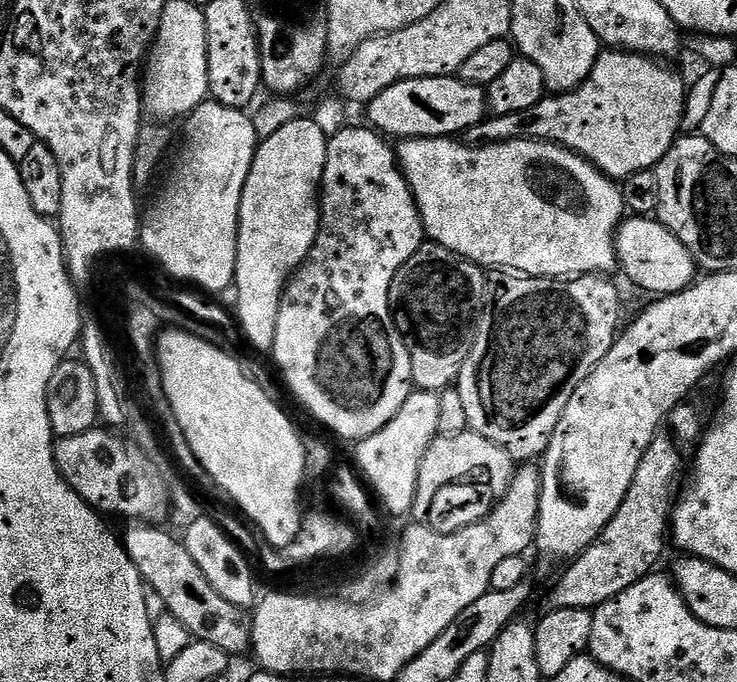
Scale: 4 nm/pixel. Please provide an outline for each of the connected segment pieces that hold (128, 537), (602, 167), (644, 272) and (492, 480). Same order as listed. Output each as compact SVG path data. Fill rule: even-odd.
M136 522L128 527L122 538L126 554L130 562L134 562L145 585L162 597L165 613L178 618L189 637L210 642L210 646L218 646L218 650L228 653L229 657L247 653L252 646L249 613L226 602L226 598L222 598L222 594L206 582L206 574L202 574L202 570L198 570L198 562L190 558L190 550L186 550L183 539L175 539L170 533L158 529L157 525L146 522Z
M604 50L594 62L594 70L577 88L569 92L545 95L538 106L522 114L492 116L484 123L474 126L466 133L469 145L483 143L497 144L500 140L549 140L551 144L561 144L571 152L576 152L584 160L589 160L599 172L623 182L630 174L638 174L647 168L655 169L660 159L672 148L672 143L682 132L684 122L684 102L686 83L676 72L663 68L663 63L643 54L623 50Z
M632 216L625 219L616 230L616 259L619 271L624 271L628 275L628 280L632 284L637 284L644 292L653 292L653 297L659 298L669 296L675 292L681 292L691 286L698 276L698 265L696 259L682 246L682 242L671 232L659 219L647 216Z
M476 432L437 435L418 470L418 490L411 515L415 523L424 524L438 534L454 534L478 523L490 512L504 497L513 475L514 461L510 453Z

